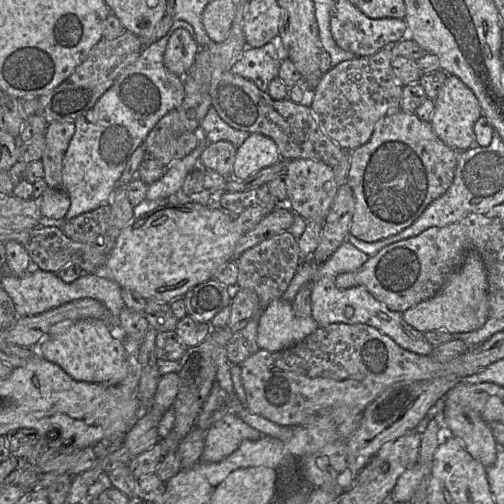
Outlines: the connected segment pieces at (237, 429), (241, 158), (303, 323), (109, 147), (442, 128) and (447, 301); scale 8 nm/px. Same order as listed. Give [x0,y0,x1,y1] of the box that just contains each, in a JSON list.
[[200,411,265,463],[232,133,281,180],[257,298,318,351],[40,20,195,227],[429,75,482,151],[402,250,490,334]]

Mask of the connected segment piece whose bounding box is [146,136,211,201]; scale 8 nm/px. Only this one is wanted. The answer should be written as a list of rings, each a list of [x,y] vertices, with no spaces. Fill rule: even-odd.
[[[200,136],[197,147],[190,154],[177,162],[173,162],[166,168],[164,175],[159,180],[148,185],[146,200],[167,199],[181,192],[186,176],[200,166],[200,156],[208,144],[211,143]]]

